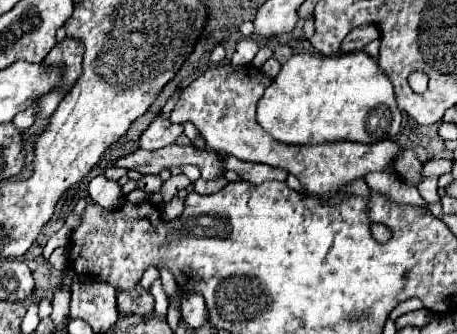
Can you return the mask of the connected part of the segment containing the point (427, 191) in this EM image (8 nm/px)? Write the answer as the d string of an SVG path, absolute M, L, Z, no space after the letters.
M431 176L430 178L424 179L418 186L417 189L421 197L427 203L438 203L441 198L438 195L438 177Z

